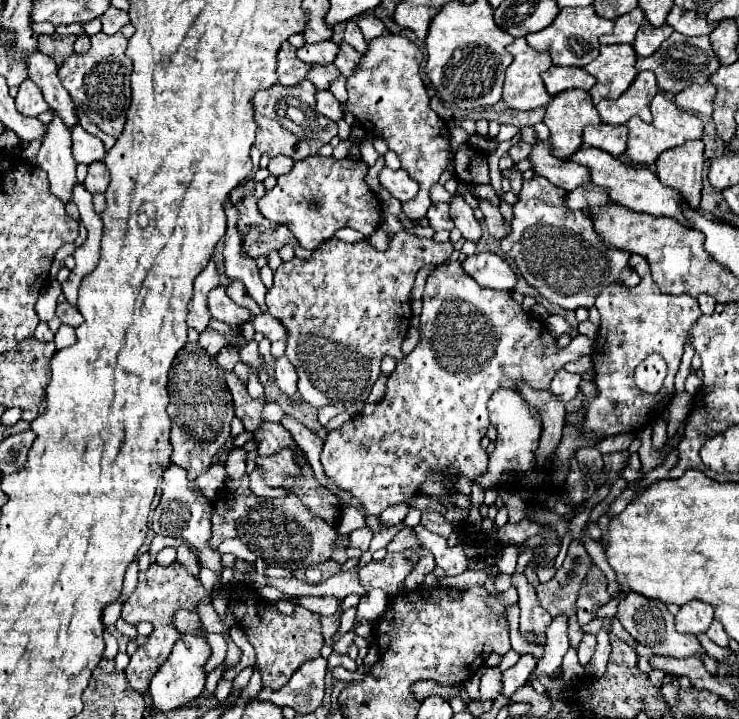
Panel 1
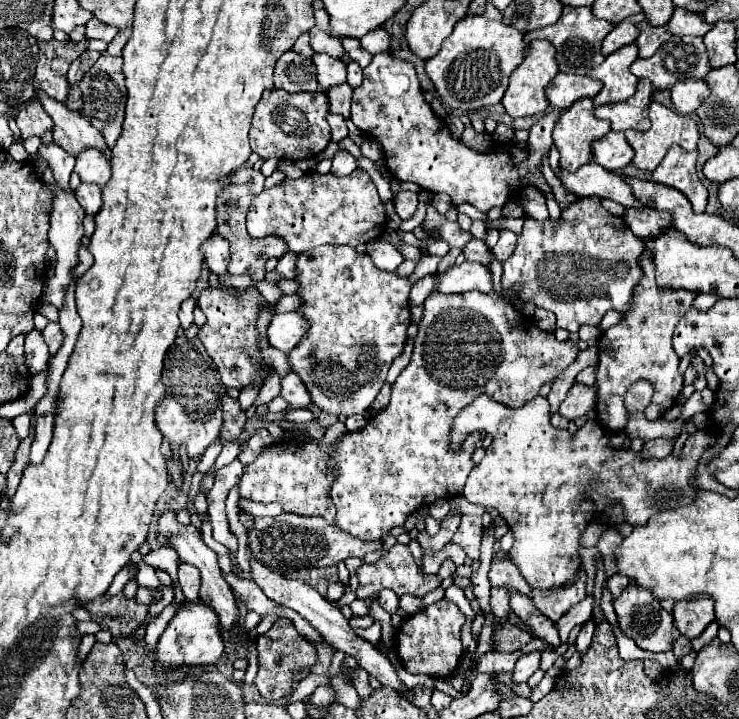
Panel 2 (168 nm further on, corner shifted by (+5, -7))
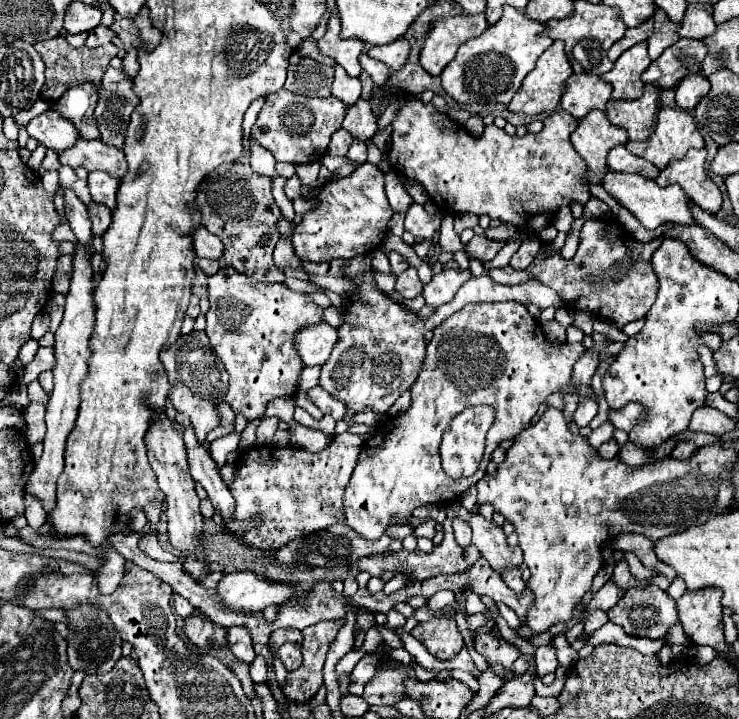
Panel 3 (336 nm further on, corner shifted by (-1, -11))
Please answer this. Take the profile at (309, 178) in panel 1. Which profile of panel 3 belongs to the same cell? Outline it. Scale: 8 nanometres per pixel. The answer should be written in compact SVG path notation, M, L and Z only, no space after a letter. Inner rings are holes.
M363 163L349 177L333 179L321 189L319 207L315 211L305 213L303 221L293 231L295 255L301 261L311 261L311 263L323 263L323 261L331 261L331 259L337 259L337 257L353 259L357 255L367 255L367 253L375 251L381 245L381 241L385 239L387 221L391 219L391 215L393 215L393 209L391 209L391 205L387 201L385 189L383 189L383 173L375 165Z

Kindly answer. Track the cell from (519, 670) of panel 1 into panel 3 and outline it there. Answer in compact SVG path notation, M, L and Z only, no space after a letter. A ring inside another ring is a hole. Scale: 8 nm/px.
M543 645L543 647L537 647L535 651L535 663L537 663L537 675L543 677L547 673L553 673L559 665L557 661L557 655L555 655L555 647L553 645Z

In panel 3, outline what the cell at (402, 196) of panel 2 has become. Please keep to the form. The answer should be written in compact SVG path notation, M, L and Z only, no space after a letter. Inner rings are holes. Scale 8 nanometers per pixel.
M415 203L409 207L409 211L405 215L405 231L409 231L413 237L433 241L437 231L441 229L441 219L443 219L441 211L435 215L429 215L429 213L425 213L425 209L419 203Z

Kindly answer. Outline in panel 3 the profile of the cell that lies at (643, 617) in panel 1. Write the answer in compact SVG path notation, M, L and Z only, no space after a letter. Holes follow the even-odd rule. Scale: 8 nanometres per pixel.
M649 585L645 589L633 587L627 591L627 595L621 599L619 605L615 605L609 613L607 613L609 621L621 625L625 629L625 633L633 635L633 637L647 637L647 639L663 639L665 633L669 631L669 627L673 623L677 623L677 607L675 601L661 591L655 585Z

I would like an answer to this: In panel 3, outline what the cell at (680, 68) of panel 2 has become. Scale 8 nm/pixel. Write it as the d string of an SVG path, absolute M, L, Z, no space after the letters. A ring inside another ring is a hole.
M679 39L667 47L659 59L655 59L643 73L643 83L651 83L659 89L673 89L679 81L691 73L699 73L701 61L707 49L697 39Z

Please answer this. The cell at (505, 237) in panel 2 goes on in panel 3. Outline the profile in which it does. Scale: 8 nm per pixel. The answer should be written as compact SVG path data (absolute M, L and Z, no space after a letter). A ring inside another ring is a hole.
M529 239L529 241L525 241L519 249L517 249L517 253L513 255L513 259L511 259L511 267L513 269L527 269L531 263L533 263L533 259L537 257L537 253L539 253L539 247L541 247L541 241L539 239Z

